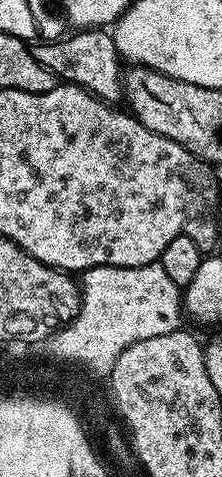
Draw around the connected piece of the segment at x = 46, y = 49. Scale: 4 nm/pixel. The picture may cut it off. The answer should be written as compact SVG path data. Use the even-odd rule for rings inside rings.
M80 28L72 35L61 36L55 40L44 40L32 46L32 55L38 64L50 68L61 83L81 86L91 92L95 98L109 104L119 103L124 94L122 77L122 59L116 50L111 33L104 28Z

